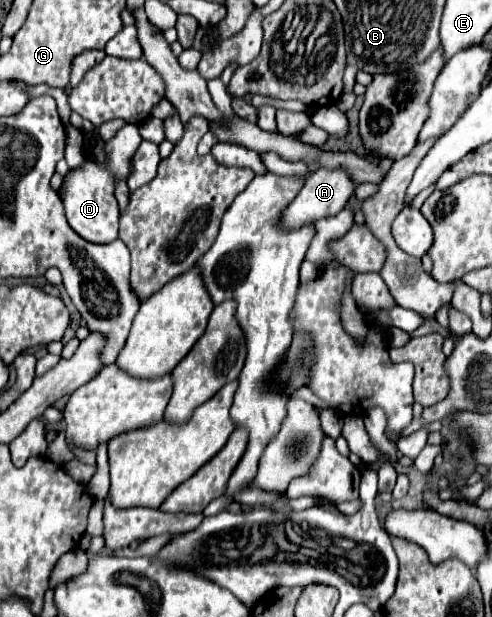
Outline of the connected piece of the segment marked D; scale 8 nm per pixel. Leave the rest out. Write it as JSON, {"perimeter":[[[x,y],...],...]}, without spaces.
{"perimeter":[[[124,125],[112,139],[104,141],[104,161],[94,159],[90,153],[84,163],[76,169],[70,169],[64,175],[62,183],[62,201],[66,209],[66,219],[70,227],[90,243],[110,243],[118,237],[118,201],[114,197],[114,189],[118,181],[126,181],[132,173],[132,161],[142,143],[136,125]]]}

